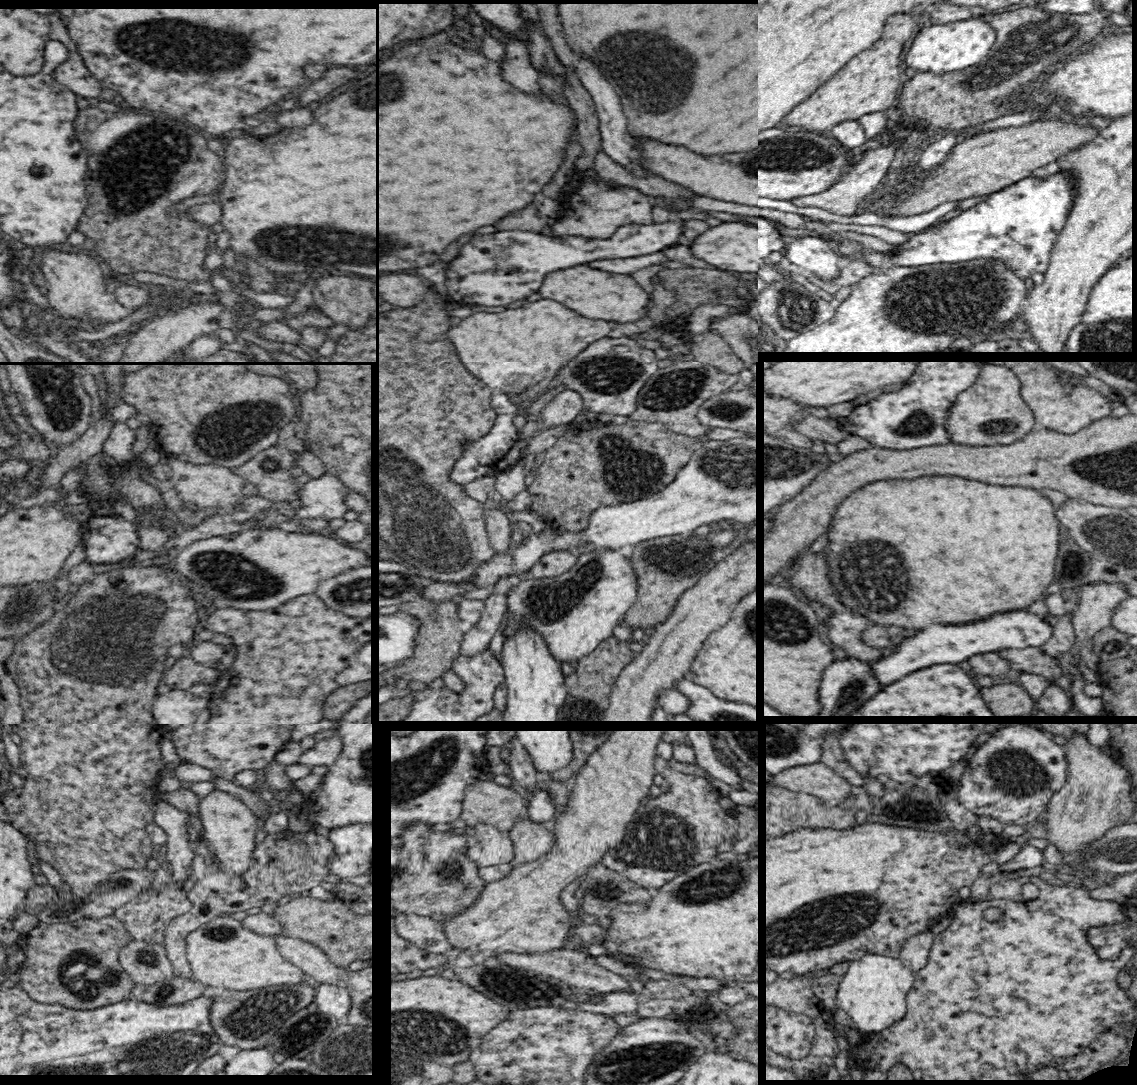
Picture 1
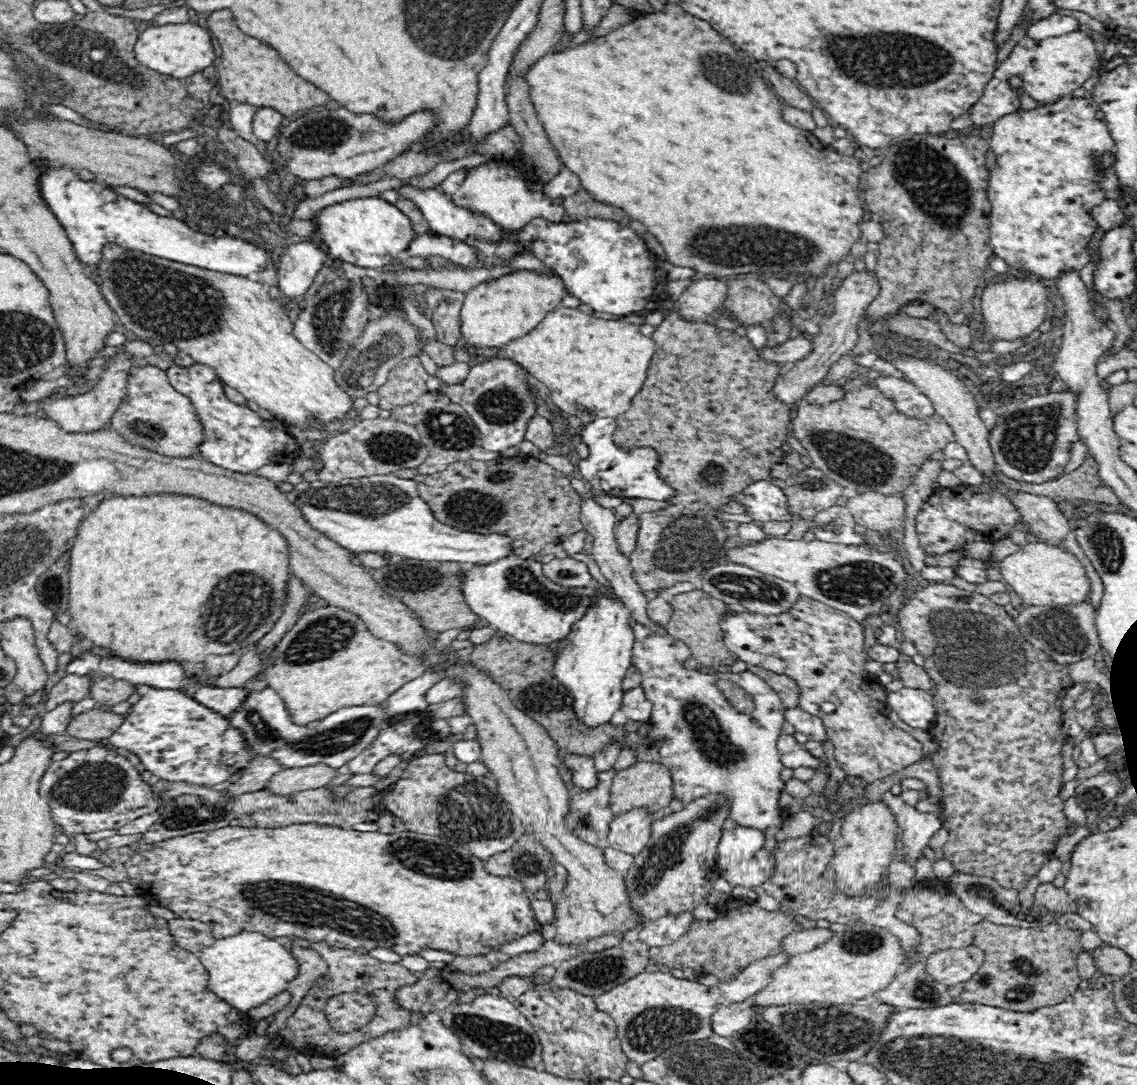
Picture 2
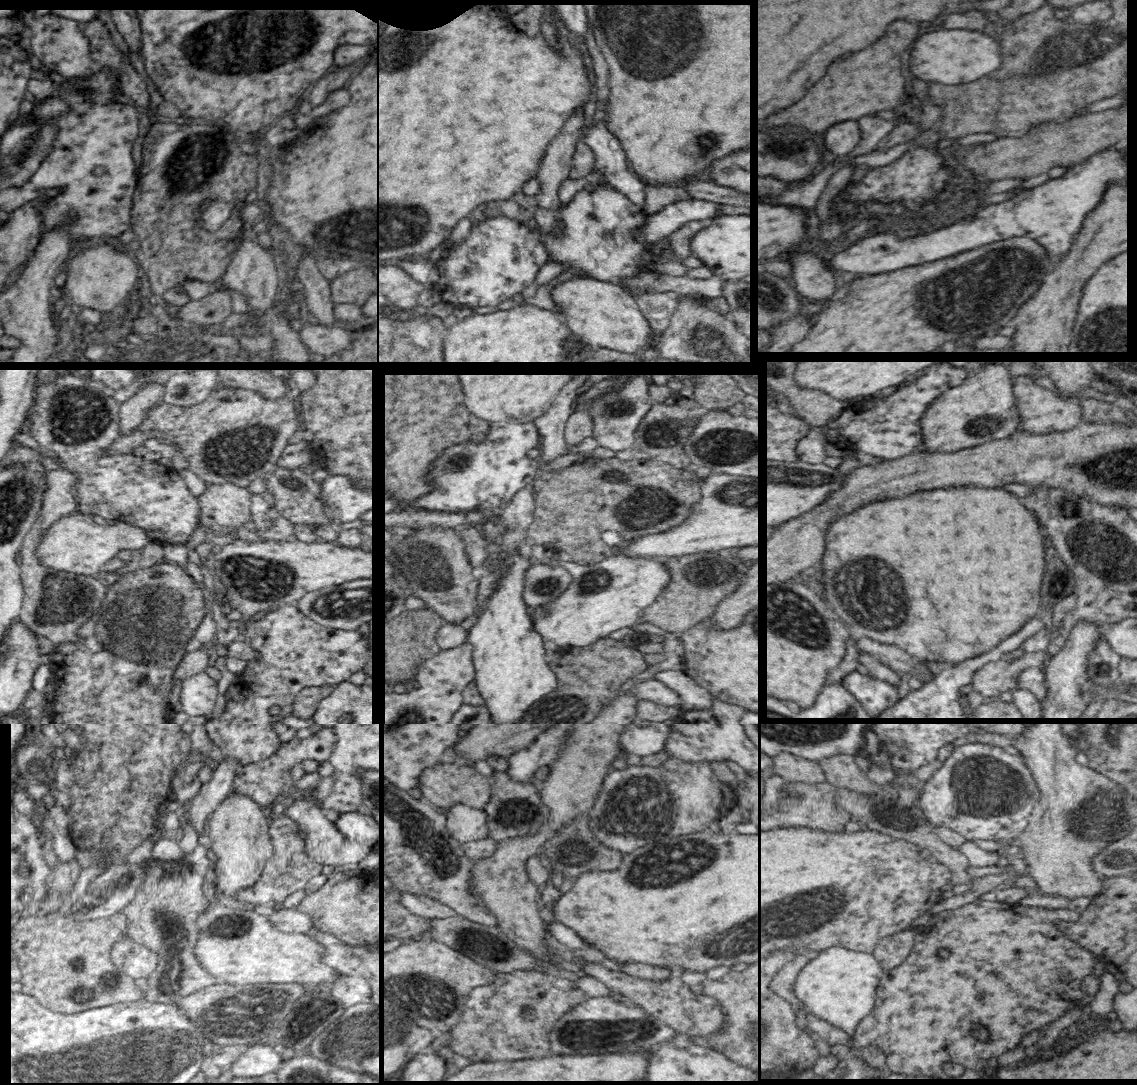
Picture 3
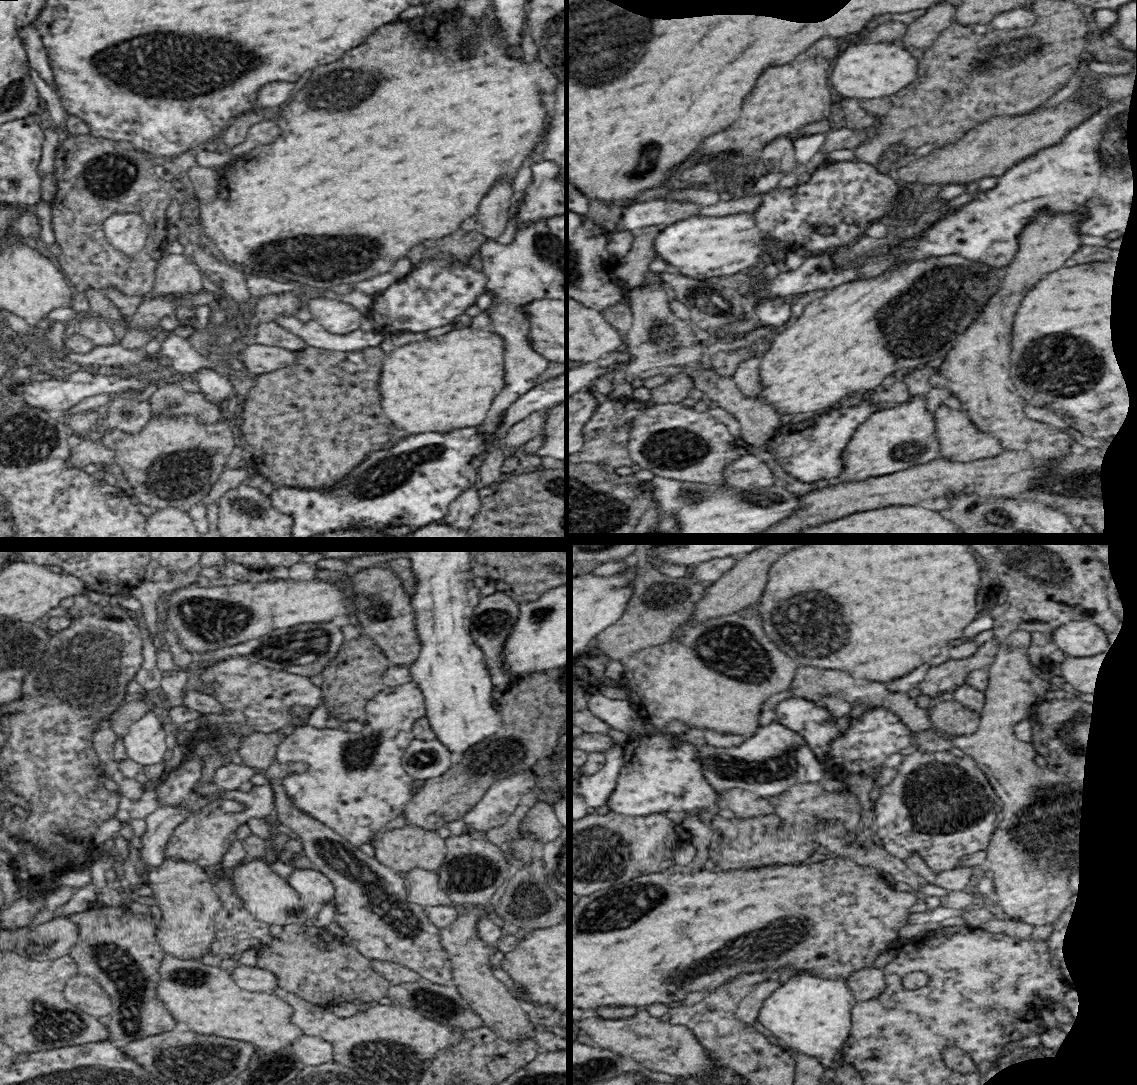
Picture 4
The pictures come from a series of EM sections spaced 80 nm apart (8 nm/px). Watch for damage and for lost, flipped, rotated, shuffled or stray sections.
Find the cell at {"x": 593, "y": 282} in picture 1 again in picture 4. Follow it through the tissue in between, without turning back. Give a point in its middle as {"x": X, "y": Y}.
{"x": 558, "y": 330}

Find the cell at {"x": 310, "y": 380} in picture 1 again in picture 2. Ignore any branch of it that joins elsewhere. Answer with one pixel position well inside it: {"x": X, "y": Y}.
{"x": 837, "y": 336}

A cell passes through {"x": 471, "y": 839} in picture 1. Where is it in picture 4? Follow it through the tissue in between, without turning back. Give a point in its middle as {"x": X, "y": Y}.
{"x": 423, "y": 886}

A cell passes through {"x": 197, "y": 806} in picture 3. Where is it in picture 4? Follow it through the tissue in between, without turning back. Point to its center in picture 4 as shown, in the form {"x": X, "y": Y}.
{"x": 161, "y": 824}

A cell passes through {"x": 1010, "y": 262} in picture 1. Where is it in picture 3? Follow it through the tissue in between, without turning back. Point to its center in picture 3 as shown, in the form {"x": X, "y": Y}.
{"x": 1052, "y": 213}

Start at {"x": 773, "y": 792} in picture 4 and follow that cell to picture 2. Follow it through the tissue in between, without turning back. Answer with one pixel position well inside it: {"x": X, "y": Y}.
{"x": 345, "y": 733}

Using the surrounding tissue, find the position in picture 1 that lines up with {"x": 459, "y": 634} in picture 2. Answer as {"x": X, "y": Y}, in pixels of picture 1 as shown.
{"x": 647, "y": 630}

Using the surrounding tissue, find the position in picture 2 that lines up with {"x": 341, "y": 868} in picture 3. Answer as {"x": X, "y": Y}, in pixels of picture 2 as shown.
{"x": 747, "y": 890}

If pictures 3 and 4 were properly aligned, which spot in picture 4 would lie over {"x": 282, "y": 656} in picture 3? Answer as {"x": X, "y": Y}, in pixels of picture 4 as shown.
{"x": 231, "y": 702}

